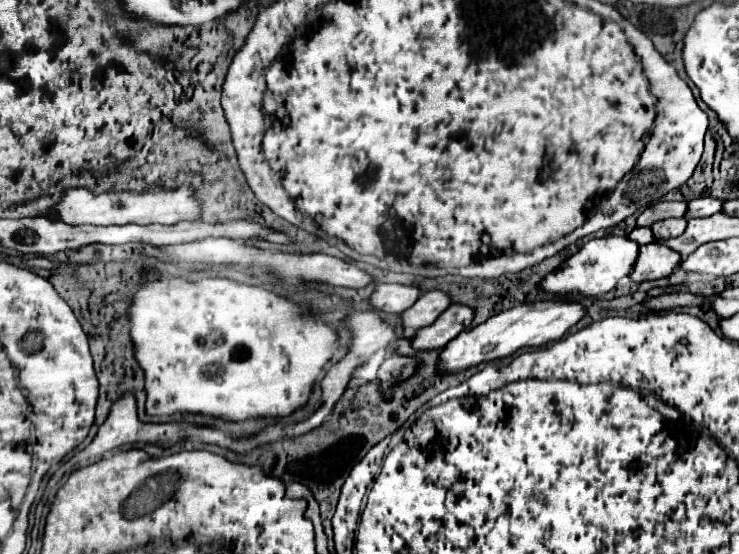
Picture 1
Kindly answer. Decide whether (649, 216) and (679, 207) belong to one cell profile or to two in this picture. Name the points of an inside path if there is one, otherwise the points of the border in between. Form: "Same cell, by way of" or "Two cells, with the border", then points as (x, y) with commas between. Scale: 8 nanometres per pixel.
Same cell, by way of (664, 213)

